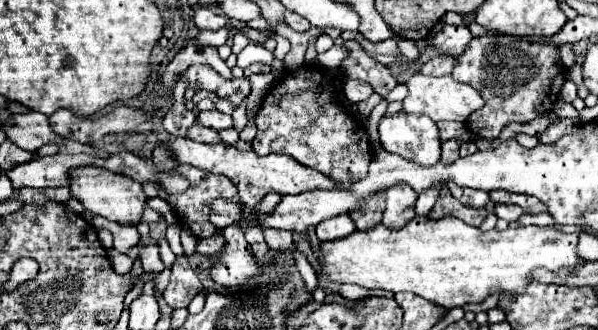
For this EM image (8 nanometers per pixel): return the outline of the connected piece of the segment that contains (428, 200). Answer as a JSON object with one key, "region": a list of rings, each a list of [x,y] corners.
{"region":[[[439,185],[437,189],[429,189],[429,193],[423,193],[417,197],[417,203],[415,203],[415,209],[417,209],[417,215],[427,215],[431,211],[431,207],[435,205],[437,201],[437,195],[439,195]]]}

